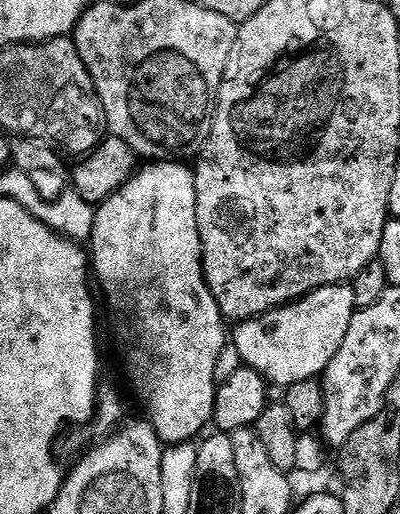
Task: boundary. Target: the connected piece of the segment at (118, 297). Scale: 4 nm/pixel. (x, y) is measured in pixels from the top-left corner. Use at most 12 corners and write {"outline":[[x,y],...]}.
{"outline":[[193,169],[95,209],[93,277],[164,444],[214,417],[228,326]]}

